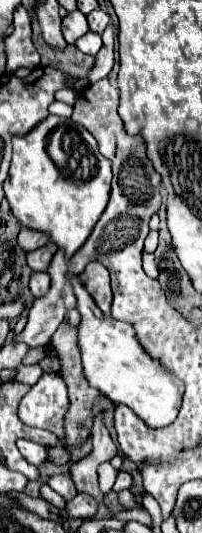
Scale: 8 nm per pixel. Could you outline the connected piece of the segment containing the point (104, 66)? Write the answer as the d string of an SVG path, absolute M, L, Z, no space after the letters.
M112 23L104 29L102 41L104 41L104 45L102 45L102 49L100 49L98 55L96 55L96 65L94 65L94 69L90 71L90 75L88 75L88 79L90 79L92 83L104 79L104 77L110 73L112 65L114 65L114 25L112 25Z

